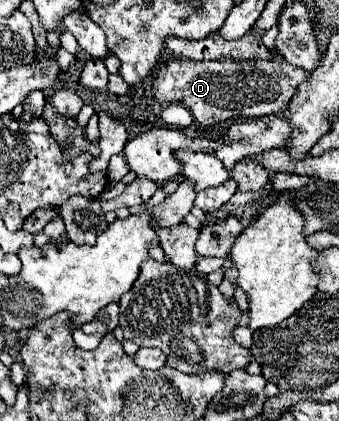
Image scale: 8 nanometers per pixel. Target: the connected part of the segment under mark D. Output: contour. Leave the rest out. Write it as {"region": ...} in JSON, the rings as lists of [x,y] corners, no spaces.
{"region":[[[273,50],[273,60],[215,60],[215,62],[195,62],[195,60],[171,60],[159,68],[157,76],[151,78],[153,94],[161,102],[181,102],[203,126],[221,124],[233,116],[269,116],[281,114],[289,108],[291,98],[297,94],[301,82],[309,78],[309,72],[291,66],[281,54]]]}

